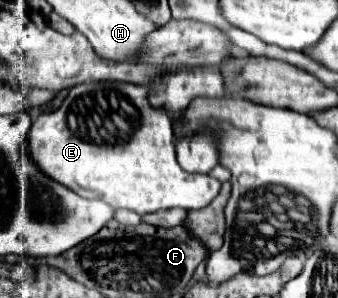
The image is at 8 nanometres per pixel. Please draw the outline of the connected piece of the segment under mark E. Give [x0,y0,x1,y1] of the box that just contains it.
[29,82,221,216]

